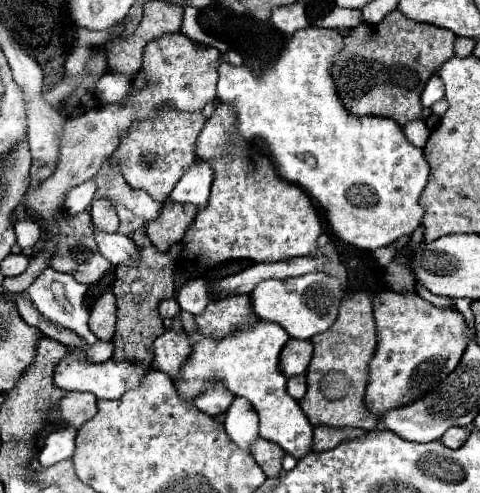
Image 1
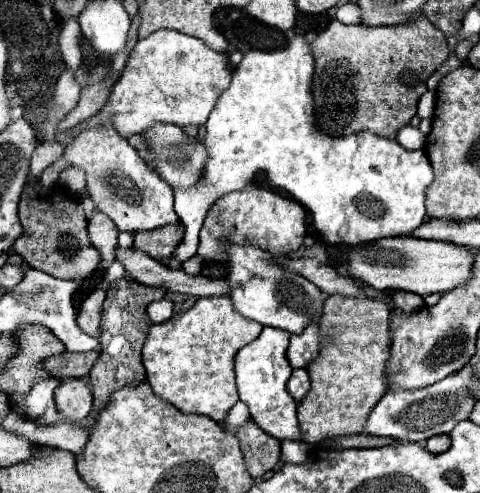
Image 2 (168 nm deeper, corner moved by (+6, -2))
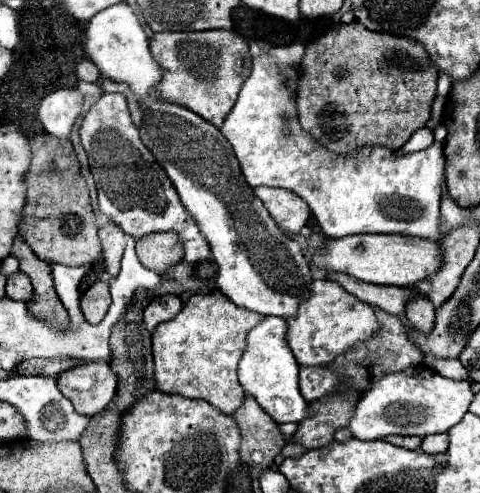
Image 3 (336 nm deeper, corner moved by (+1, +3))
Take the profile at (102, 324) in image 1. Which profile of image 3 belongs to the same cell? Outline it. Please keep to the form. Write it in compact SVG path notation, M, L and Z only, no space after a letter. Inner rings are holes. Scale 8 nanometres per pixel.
M97 281L87 289L87 293L81 297L81 309L83 315L89 323L99 323L107 309L111 305L111 295L109 295L109 285L105 281Z

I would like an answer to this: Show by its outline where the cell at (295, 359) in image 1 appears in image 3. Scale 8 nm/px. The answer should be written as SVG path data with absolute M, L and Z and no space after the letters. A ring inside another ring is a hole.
M319 279L311 285L311 297L299 305L295 317L287 319L287 327L287 343L301 367L329 365L353 345L365 343L379 331L375 309L329 279Z

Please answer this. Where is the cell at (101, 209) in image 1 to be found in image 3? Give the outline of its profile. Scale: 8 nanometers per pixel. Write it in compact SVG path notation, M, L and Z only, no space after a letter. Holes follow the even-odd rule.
M111 223L103 229L99 229L99 239L103 245L103 257L105 257L107 273L111 277L115 277L119 273L119 263L121 263L123 249L125 249L125 233L117 225Z

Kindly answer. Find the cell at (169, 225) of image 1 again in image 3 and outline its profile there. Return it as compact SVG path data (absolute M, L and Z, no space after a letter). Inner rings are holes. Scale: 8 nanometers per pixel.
M173 233L147 235L137 241L137 257L147 269L167 275L183 259L183 243Z

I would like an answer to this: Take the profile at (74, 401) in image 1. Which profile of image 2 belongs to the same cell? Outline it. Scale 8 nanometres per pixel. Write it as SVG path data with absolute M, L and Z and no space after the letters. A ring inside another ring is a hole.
M68 378L54 392L56 410L68 422L84 420L92 410L92 388L88 378Z

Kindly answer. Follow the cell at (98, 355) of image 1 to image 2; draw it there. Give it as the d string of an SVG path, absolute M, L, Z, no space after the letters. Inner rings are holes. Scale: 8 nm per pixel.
M64 352L60 356L48 358L48 372L58 376L58 378L78 378L78 376L88 376L92 366L98 360L98 352Z

